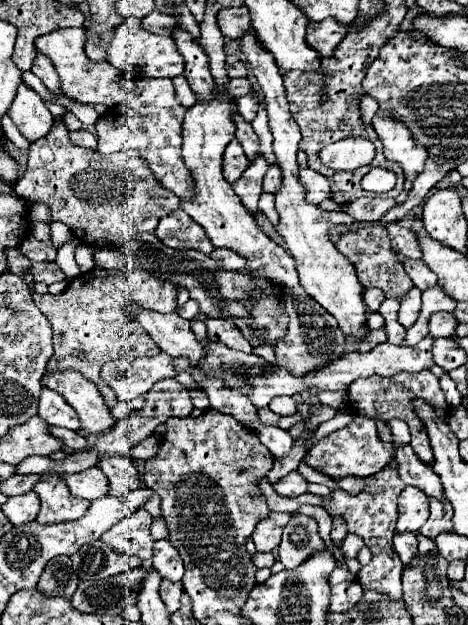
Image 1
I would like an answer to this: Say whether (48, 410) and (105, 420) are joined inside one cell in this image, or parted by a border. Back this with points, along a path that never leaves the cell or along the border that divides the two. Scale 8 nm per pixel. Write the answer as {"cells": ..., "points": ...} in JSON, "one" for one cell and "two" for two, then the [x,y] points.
{"cells":"two","points":[[43,388],[59,393],[66,400],[66,403],[76,410],[81,421],[81,432]]}

